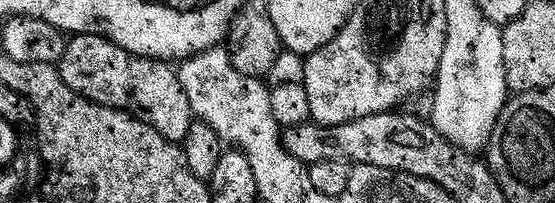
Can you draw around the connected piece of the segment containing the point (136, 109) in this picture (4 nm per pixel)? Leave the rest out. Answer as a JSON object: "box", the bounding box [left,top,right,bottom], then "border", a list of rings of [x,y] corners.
{"box":[57,32,193,143],"border":[[[75,32],[67,38],[67,47],[57,63],[61,80],[82,98],[99,106],[125,110],[149,124],[167,141],[182,143],[193,121],[191,105],[179,83],[179,75],[166,61],[131,54],[109,38],[99,34]]]}

